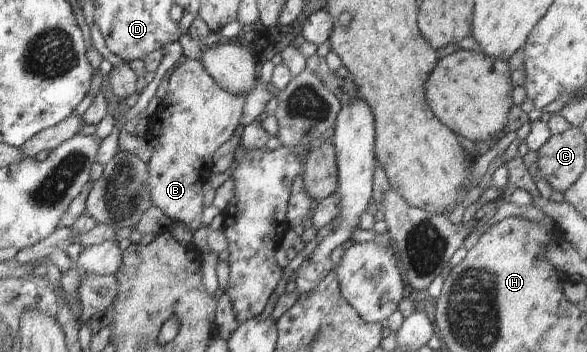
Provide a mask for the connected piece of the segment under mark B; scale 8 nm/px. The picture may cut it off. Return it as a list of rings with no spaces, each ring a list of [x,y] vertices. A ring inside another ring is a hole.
[[[185,60],[174,69],[168,80],[166,105],[163,112],[158,113],[158,120],[148,122],[146,139],[154,148],[148,164],[148,192],[152,202],[158,206],[166,216],[173,221],[183,223],[192,233],[202,226],[202,210],[204,210],[203,183],[207,177],[203,174],[204,168],[212,164],[212,155],[224,142],[228,142],[240,124],[240,114],[244,110],[247,96],[244,94],[230,94],[222,90],[216,81],[207,73],[201,61]]]

